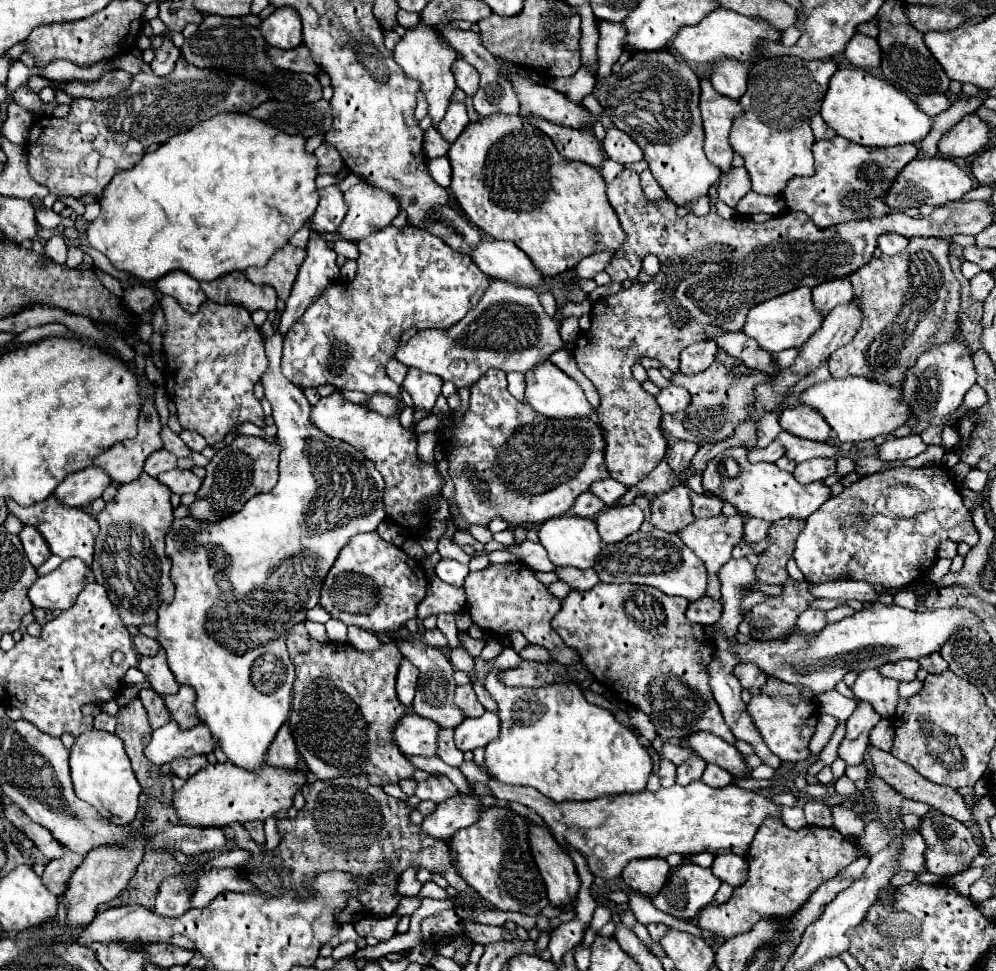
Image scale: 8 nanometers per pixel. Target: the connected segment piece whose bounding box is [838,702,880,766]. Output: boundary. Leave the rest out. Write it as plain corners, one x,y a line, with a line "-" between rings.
858,702
856,712
846,722
846,736
840,742
838,756
848,766
858,766
864,762
864,754
868,750
868,734
880,722
880,716
866,702

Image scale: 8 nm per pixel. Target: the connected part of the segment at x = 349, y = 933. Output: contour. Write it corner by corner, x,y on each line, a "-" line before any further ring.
345,923
340,925
338,933
332,938
332,940
330,940
330,942
328,942
328,944
330,944
331,947
335,948
338,946
338,944
341,944
342,942
348,940
355,941
359,949
363,949
367,946
366,939
364,937
360,937
356,933
354,925
352,923

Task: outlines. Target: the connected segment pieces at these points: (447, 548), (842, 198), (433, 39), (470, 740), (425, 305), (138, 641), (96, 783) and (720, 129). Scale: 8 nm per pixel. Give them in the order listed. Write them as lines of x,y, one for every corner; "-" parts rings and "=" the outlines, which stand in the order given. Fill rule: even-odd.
448,520
448,528
446,528
446,532
442,534
442,538
440,538
440,542
438,542
437,550
442,558
454,559
462,564
468,565
471,558
460,546
456,546
454,540
452,540
456,530
458,530
458,528
452,524
452,520
=
834,136
832,140
818,140
814,144
814,176
796,176
786,184
782,196
790,210
808,214
818,228
830,228
860,218
880,218
890,212
888,204
884,202
886,190
892,186
898,172
902,172
902,168
916,156
918,148
914,144
902,144
892,148
868,148
858,146
842,136
-
868,162
878,168
878,172
874,172
876,178
874,174
866,172
870,166
=
418,24
412,30
406,30
406,34
400,38
400,42
394,48
394,60
398,62
398,66
404,70
406,78
416,80
420,84
420,92
424,92
426,102
428,102
428,116
432,118
432,126
438,128
440,120
444,118
448,104
450,104
450,96
456,88
454,76
450,72
450,64
454,62
458,54
452,48
446,48
440,44
438,34
434,28
426,28
426,24
=
484,712
480,718
466,718
456,730
454,740
462,752
486,746
500,734
498,712
=
410,224
396,228
386,226
356,242
358,246
358,270
350,282
334,282
322,296
302,314
298,324
284,336
282,374
300,388
320,384
332,384
338,390
360,390
364,394
388,394
398,398
400,386
386,376
386,362
394,356
402,332
416,326
426,328
450,328
480,300
488,288
490,278
478,270
468,254
458,254
450,246
442,244
436,236
=
136,634
136,636
132,638
132,642
134,642
136,652
142,654
142,656
154,656
154,654
160,650
160,644
158,644
156,640
144,636
144,634
=
88,730
80,734
70,750
70,770
74,792
80,800
92,804
102,816
106,816
114,824
126,826
136,820
140,784
130,768
124,744
116,734
102,730
=
710,80
700,82
700,112
704,120
704,152
712,164
716,164
722,174
732,170
734,150
730,146
730,130
732,118
742,112
736,100
730,100
718,92
714,92

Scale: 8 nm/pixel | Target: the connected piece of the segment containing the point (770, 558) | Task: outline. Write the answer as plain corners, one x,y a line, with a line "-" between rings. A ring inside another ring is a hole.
796,518
778,520
770,528
768,536
772,544
760,554
760,560
756,566
758,580
766,584
776,584
776,586
786,584
786,580
790,578
786,572
786,564
792,558
794,544
802,528
804,528
804,520
796,520

